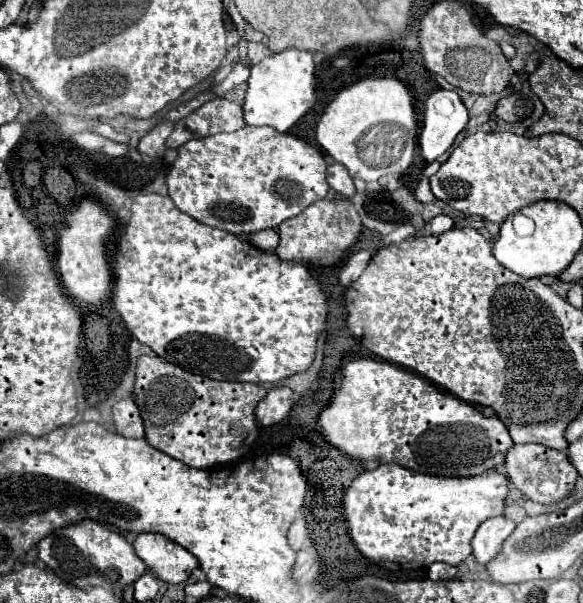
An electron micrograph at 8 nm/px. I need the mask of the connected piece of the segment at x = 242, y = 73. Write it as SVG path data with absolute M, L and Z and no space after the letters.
M237 63L237 65L233 67L233 71L227 75L227 79L225 79L219 87L215 87L215 89L211 89L211 91L215 91L217 95L223 95L225 91L229 91L229 89L245 83L245 81L249 79L249 75L251 75L251 69L249 69L247 65L243 65L243 63Z

